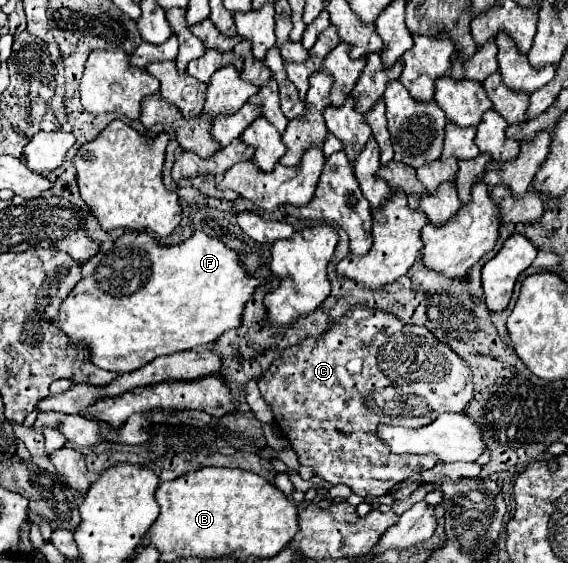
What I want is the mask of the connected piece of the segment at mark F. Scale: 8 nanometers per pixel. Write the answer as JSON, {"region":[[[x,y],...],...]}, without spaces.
{"region":[[[200,230],[176,246],[162,246],[144,232],[128,232],[110,248],[102,248],[100,254],[94,254],[80,270],[82,278],[62,302],[62,312],[54,324],[62,328],[74,346],[88,348],[94,366],[116,374],[134,372],[164,354],[192,350],[214,342],[220,334],[240,324],[244,302],[248,302],[254,288],[262,284],[246,274],[234,250]]]}

